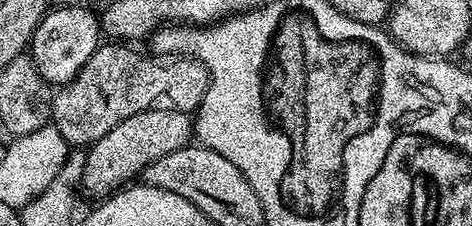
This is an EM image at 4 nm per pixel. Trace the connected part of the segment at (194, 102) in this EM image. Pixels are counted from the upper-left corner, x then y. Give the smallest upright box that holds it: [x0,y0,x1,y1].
[51,42,209,146]

